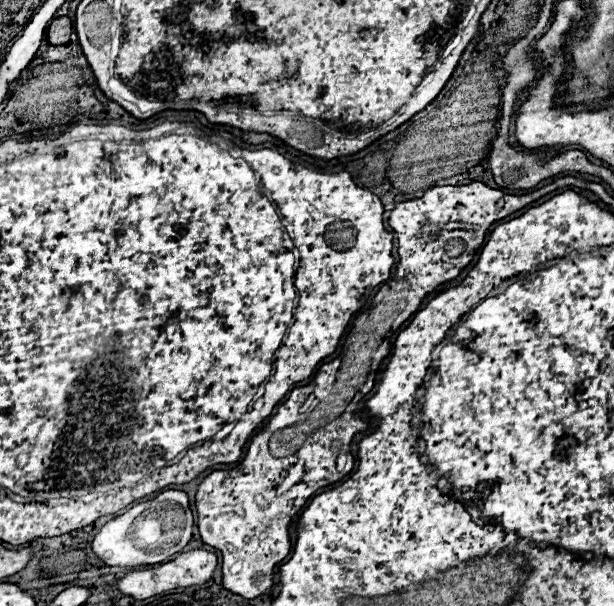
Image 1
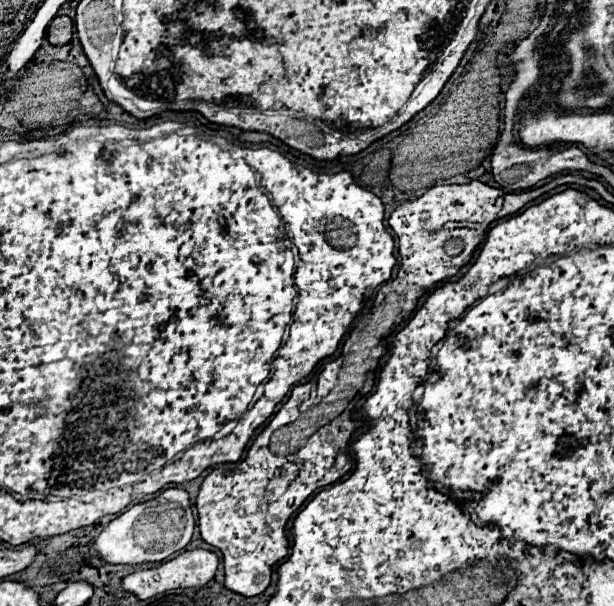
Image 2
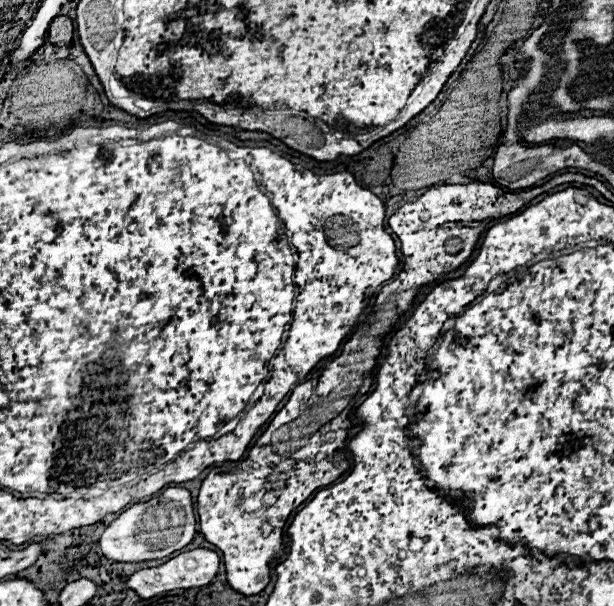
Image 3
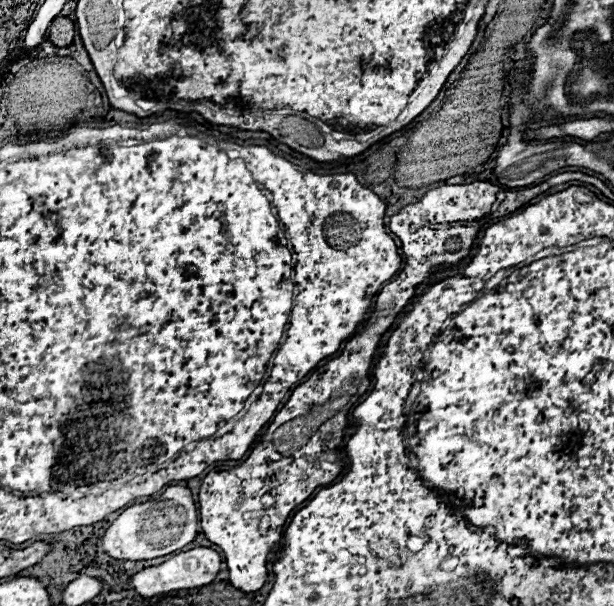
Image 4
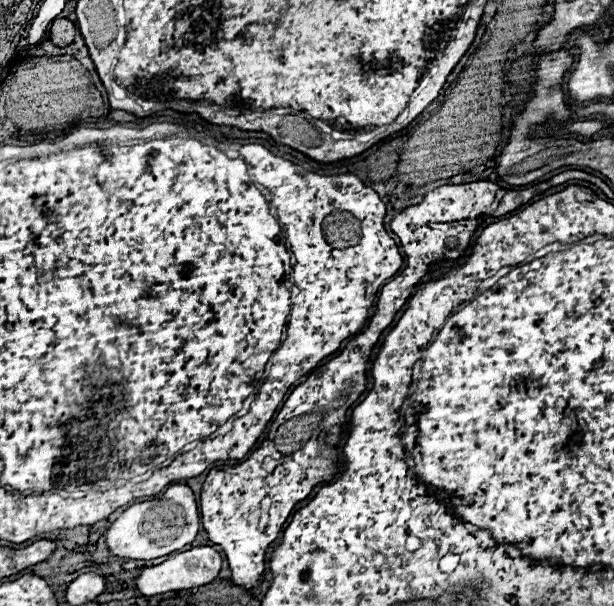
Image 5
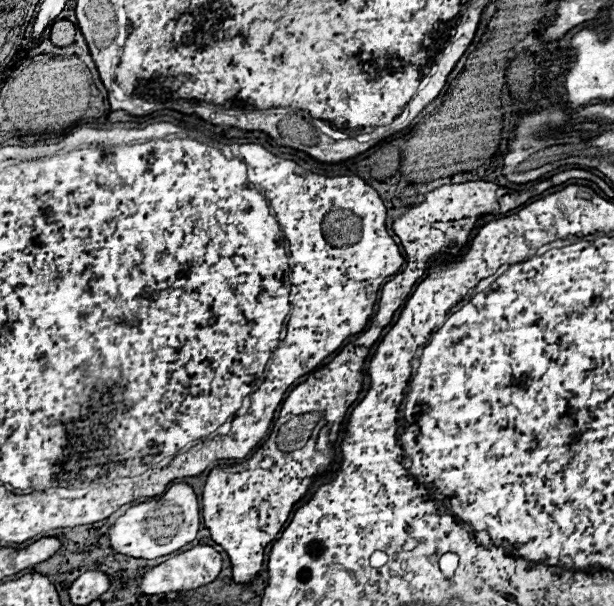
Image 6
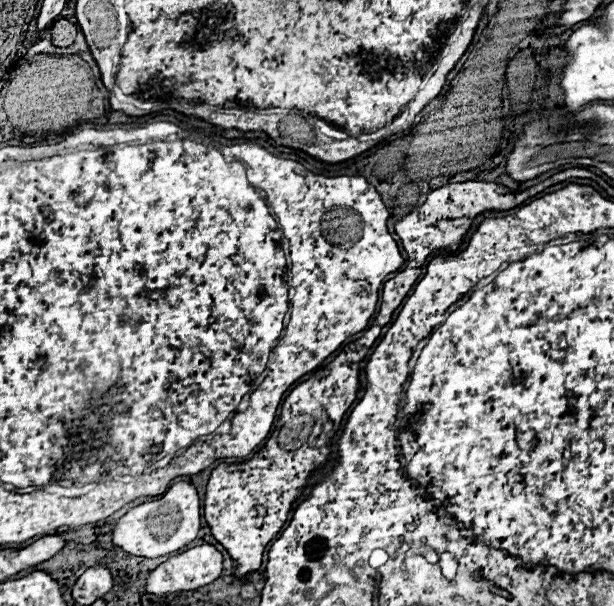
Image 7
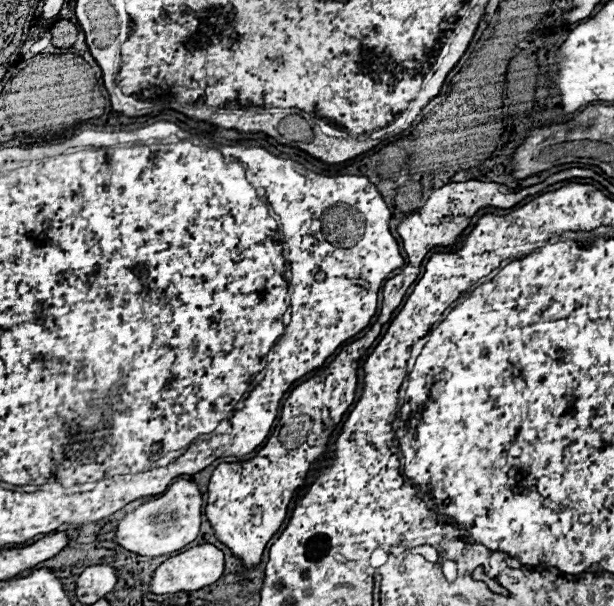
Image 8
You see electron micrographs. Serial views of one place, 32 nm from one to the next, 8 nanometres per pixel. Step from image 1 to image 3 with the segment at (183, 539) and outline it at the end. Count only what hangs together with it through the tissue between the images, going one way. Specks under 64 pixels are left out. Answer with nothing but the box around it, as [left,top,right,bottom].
[98,488,196,562]

